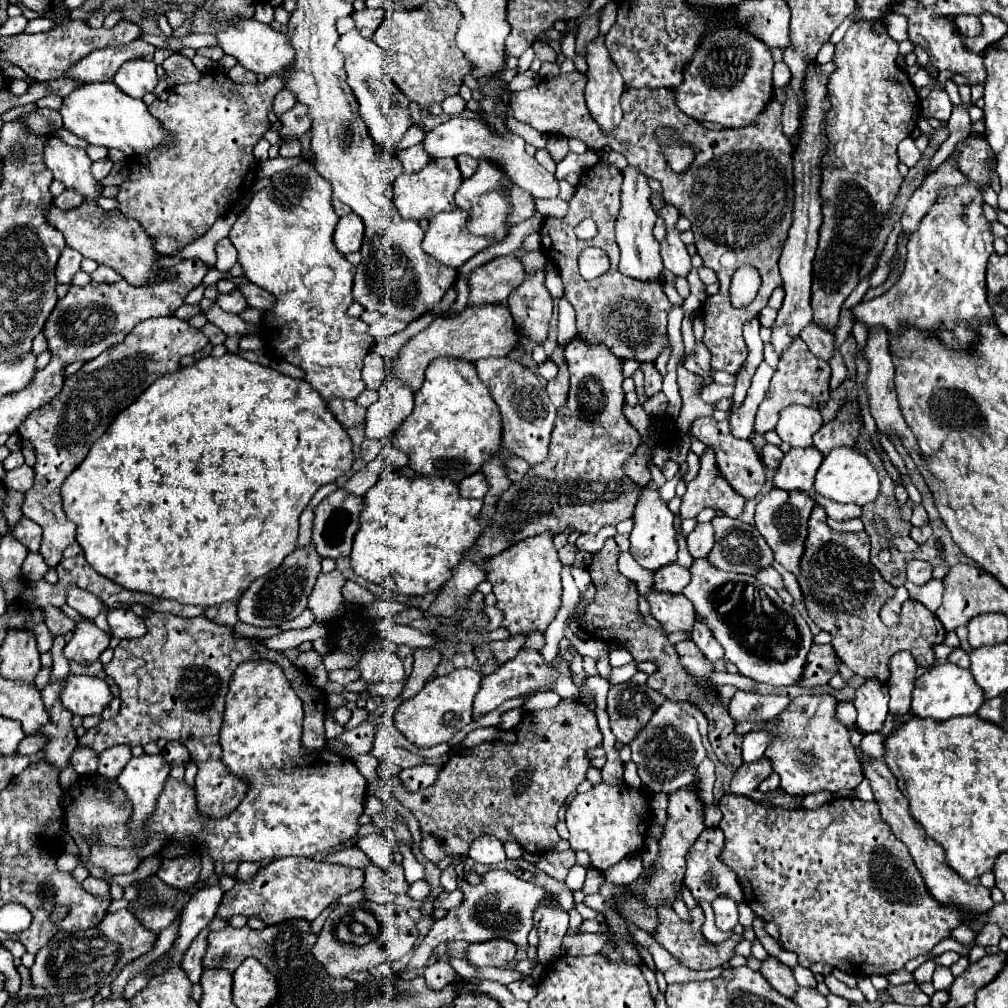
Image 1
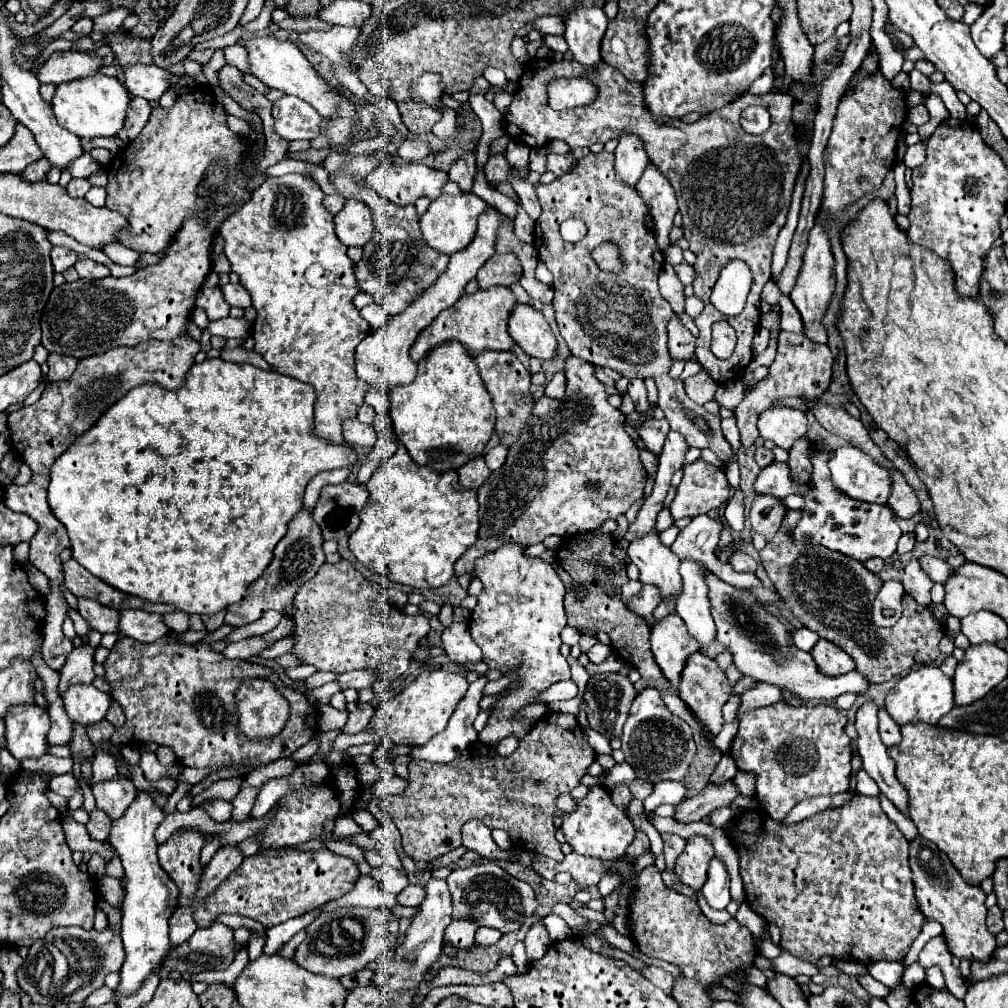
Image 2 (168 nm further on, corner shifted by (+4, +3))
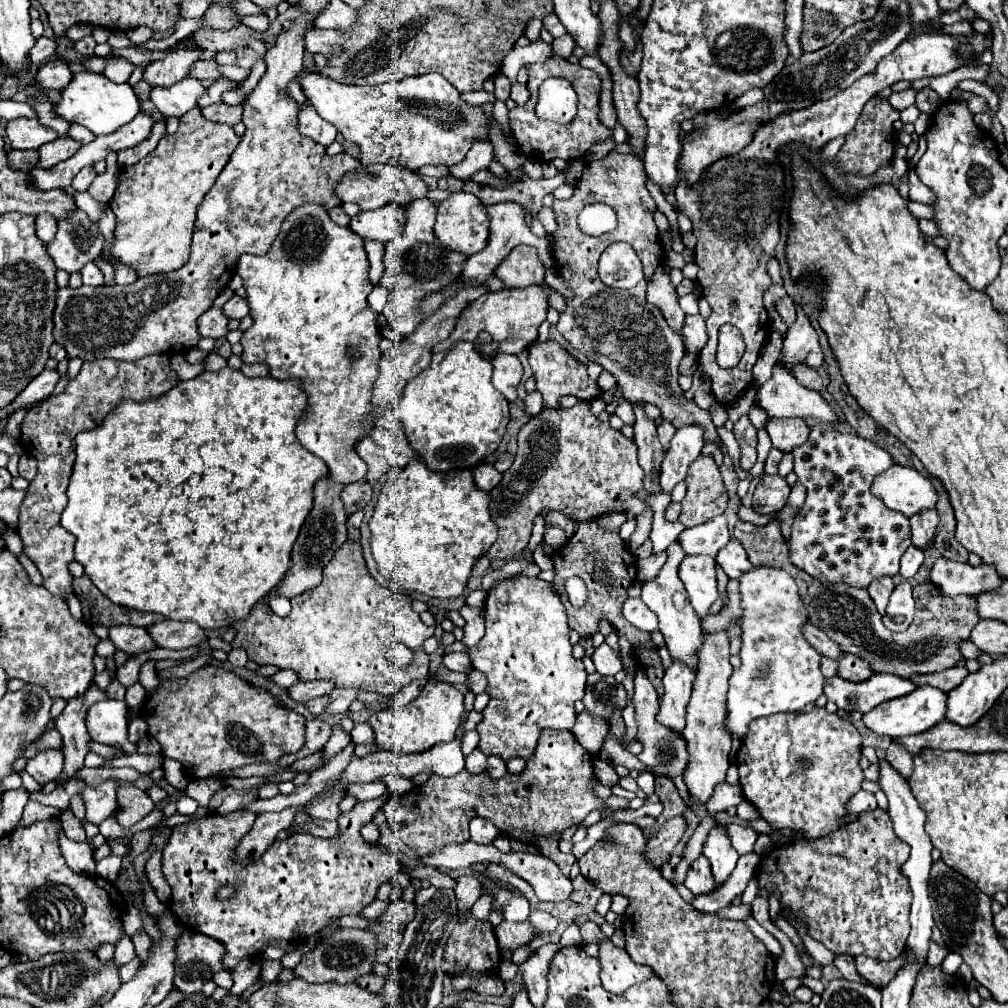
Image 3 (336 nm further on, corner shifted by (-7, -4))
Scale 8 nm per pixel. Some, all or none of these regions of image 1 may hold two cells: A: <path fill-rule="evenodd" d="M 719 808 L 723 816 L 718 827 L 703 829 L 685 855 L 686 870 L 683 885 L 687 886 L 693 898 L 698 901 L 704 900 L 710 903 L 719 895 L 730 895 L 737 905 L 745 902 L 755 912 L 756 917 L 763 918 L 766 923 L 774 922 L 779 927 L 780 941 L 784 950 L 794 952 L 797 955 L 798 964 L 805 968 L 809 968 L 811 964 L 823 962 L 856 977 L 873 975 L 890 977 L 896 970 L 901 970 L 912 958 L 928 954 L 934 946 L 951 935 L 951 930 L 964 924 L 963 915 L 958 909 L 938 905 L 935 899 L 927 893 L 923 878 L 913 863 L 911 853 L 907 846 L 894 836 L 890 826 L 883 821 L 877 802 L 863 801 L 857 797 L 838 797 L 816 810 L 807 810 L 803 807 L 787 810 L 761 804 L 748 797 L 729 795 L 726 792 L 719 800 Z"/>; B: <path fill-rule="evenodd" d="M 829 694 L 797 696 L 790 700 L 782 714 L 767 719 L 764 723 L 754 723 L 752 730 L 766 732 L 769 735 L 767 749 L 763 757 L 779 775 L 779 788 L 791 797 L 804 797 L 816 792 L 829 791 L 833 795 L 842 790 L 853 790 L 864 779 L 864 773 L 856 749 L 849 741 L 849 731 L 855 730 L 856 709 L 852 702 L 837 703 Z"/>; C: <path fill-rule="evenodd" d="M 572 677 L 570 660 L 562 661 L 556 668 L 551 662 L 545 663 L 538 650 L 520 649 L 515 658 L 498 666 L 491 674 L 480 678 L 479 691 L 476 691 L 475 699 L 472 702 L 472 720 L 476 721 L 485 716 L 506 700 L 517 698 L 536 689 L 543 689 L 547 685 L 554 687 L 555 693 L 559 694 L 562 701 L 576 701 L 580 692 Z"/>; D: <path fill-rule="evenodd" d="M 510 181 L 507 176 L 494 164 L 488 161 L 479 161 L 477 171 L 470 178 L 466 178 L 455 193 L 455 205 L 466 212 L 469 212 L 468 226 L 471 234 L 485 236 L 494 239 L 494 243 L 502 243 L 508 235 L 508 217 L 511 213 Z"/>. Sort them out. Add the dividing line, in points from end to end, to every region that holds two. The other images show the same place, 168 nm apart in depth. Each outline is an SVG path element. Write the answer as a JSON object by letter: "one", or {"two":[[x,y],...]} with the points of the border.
{"A":{"two":[[717,827],[722,831],[724,837],[719,858],[736,875],[744,901]]},"B":{"two":[[838,703],[835,708],[837,718],[849,730]]},"C":"one","D":"one"}

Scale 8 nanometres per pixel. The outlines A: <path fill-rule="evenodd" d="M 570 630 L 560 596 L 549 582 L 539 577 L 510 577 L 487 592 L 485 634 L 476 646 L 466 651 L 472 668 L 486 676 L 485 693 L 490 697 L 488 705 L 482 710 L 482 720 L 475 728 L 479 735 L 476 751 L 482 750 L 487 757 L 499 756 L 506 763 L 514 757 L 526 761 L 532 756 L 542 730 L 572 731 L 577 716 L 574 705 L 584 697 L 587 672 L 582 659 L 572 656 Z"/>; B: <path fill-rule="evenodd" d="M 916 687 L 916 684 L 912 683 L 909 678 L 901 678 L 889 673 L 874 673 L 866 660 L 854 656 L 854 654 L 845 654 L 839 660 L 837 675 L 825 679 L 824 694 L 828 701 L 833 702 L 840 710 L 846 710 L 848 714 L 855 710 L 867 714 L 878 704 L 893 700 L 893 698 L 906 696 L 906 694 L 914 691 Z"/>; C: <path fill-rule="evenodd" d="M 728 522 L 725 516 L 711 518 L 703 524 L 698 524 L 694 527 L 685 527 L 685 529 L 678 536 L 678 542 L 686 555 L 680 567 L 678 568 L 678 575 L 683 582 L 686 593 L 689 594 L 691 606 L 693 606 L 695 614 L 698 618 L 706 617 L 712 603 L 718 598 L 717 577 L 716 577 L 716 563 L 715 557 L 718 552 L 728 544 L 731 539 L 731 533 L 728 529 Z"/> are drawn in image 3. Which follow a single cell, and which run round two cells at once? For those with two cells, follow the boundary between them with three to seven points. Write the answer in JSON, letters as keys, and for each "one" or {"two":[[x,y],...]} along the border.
{"A":"one","B":{"two":[[875,673],[864,681],[856,682],[847,681],[836,675]]},"C":{"two":[[686,555],[690,553],[714,557]]}}

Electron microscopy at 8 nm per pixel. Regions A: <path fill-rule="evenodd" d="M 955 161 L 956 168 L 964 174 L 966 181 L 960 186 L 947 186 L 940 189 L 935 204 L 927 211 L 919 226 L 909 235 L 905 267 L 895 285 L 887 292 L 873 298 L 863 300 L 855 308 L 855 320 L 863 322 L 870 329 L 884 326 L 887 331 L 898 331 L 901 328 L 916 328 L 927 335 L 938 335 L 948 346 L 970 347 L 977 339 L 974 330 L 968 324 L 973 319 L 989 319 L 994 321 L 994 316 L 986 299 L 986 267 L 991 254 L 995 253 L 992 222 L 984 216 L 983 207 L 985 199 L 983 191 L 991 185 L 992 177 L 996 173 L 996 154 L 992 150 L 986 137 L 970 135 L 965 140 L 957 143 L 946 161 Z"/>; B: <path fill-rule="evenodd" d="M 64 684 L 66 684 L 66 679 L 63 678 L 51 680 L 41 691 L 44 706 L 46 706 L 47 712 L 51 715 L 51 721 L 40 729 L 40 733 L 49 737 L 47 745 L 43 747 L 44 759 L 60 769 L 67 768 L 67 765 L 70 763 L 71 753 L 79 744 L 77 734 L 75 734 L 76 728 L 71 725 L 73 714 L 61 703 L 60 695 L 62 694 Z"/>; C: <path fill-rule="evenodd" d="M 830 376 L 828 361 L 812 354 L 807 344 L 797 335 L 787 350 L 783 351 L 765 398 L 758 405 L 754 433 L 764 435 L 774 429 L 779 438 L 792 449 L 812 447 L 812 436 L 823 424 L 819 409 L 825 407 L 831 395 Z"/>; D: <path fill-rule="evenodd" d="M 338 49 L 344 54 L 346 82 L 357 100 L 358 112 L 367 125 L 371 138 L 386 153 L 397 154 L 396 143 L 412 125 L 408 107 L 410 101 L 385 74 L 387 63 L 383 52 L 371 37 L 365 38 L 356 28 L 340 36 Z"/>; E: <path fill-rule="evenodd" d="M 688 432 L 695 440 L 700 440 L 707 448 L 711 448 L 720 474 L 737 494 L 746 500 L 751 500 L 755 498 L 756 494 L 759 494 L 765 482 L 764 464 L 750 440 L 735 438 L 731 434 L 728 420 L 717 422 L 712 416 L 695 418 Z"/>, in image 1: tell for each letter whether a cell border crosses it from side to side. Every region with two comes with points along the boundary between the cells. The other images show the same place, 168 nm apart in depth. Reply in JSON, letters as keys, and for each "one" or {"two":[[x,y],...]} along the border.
{"A":"one","B":"one","C":{"two":[[818,410],[806,405],[788,405],[778,415],[774,428]]},"D":"one","E":"one"}

